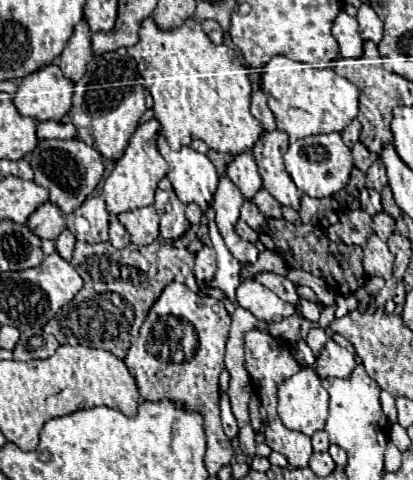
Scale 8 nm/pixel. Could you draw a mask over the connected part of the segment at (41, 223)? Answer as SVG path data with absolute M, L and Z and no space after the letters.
M51 201L43 203L27 221L27 227L39 239L57 239L59 233L65 229L65 213Z

